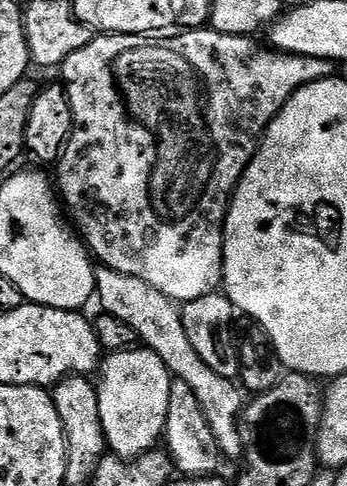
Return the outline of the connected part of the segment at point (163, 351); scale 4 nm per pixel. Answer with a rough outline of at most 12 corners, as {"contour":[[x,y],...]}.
{"contour":[[96,269],[103,312],[190,383],[221,454],[241,456],[245,394],[202,363],[177,302]]}

